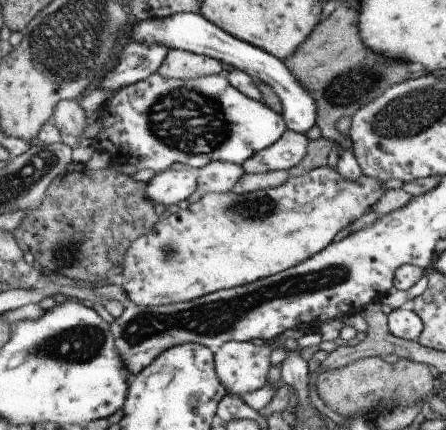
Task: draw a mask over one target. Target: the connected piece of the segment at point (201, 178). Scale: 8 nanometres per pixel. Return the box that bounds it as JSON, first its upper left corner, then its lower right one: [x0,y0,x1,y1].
[195,161,243,196]

